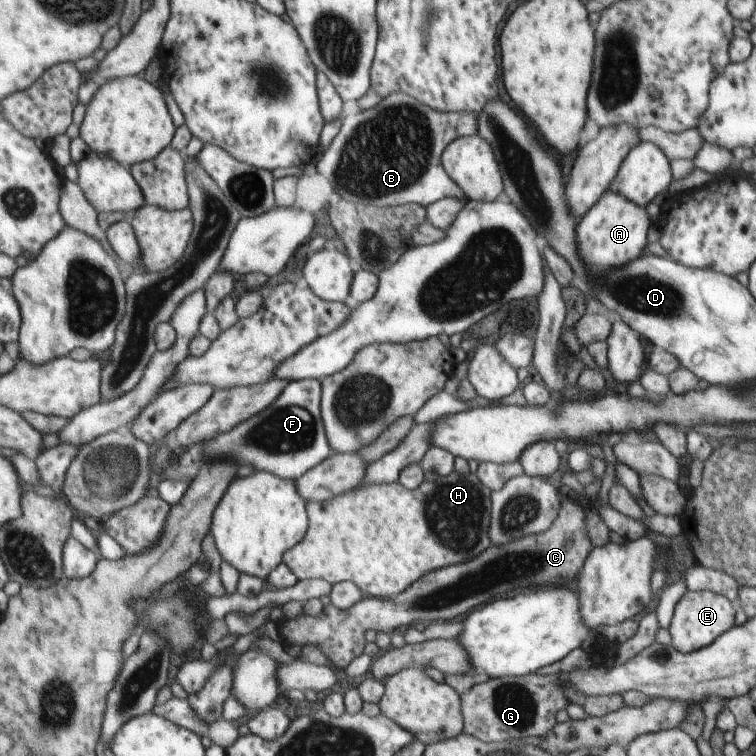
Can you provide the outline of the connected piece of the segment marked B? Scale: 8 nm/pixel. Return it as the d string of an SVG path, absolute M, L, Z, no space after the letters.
M396 93L371 109L344 116L340 131L315 165L336 194L354 204L393 207L416 203L427 207L446 197L467 200L441 165L441 152L453 140L476 134L478 114L439 113L410 95Z

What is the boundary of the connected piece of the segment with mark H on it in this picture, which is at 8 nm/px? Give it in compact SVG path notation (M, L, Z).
M452 471L448 476L439 478L435 481L424 480L418 488L412 490L404 488L399 481L396 481L393 483L371 484L368 486L364 485L363 487L356 487L354 490L346 491L344 494L335 496L330 500L308 501L306 503L306 508L309 525L306 534L304 535L304 538L296 544L296 546L293 546L289 551L286 551L283 554L283 563L286 564L286 566L296 575L298 581L306 579L324 579L331 585L352 581L356 586L360 587L360 590L365 596L376 597L379 599L396 596L399 592L408 588L408 586L410 586L415 580L418 580L427 572L466 562L466 560L478 556L478 554L484 552L491 546L491 542L488 538L488 527L491 513L490 493L491 490L478 480L476 473L470 472L462 474Z

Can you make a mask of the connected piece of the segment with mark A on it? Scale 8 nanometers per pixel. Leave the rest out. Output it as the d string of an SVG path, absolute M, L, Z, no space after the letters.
M607 189L596 204L580 217L575 228L579 252L589 273L601 277L610 269L637 259L646 246L646 235L653 222L645 207L628 200L623 194Z

